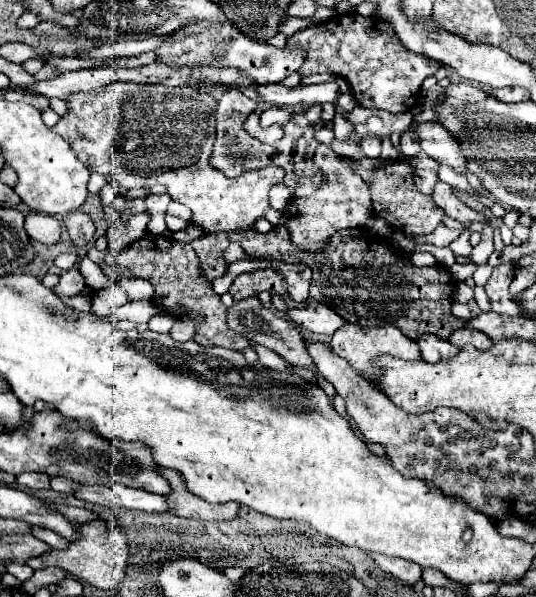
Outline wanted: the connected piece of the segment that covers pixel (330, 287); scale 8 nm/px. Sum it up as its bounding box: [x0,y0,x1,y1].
[308,228,464,340]

